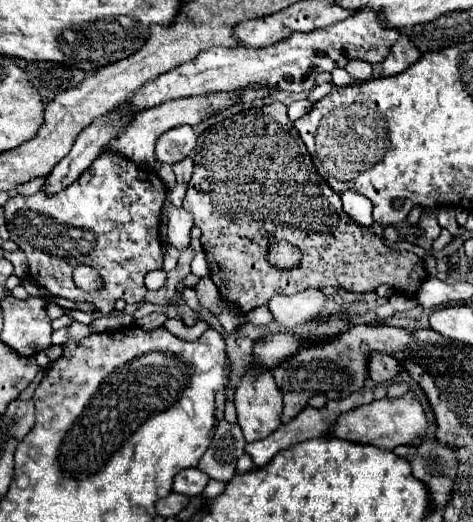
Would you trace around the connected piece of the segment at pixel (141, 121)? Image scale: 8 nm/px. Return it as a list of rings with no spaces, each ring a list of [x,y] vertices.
[[[216,91],[212,95],[194,95],[190,99],[172,99],[172,101],[158,105],[158,107],[150,107],[150,109],[142,111],[140,115],[136,115],[136,119],[116,139],[112,139],[110,145],[106,145],[106,149],[122,153],[124,157],[132,159],[142,169],[152,169],[156,163],[154,143],[158,141],[158,137],[162,133],[166,133],[178,125],[198,125],[200,121],[206,119],[206,111],[226,109],[234,103],[234,99],[238,99],[238,95],[242,95],[242,91]]]

